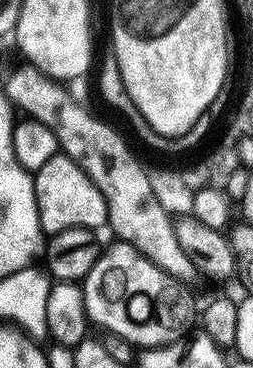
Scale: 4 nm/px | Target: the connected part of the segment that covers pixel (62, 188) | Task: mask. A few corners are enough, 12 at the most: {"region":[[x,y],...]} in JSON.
{"region":[[75,161],[33,175],[41,230],[104,228],[103,193]]}

